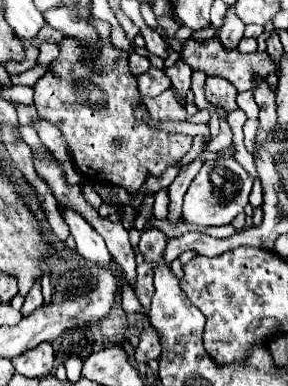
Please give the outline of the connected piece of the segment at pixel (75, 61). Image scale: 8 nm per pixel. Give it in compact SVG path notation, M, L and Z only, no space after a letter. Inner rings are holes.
M91 18L91 24L95 26L99 38L93 44L83 44L79 42L79 38L65 38L65 52L61 52L61 56L49 64L49 70L37 80L37 84L33 86L35 90L35 108L37 114L49 122L53 122L65 136L67 144L69 144L69 152L73 156L73 162L77 166L77 170L93 182L109 182L115 186L125 188L129 194L137 194L141 184L145 182L147 174L159 176L161 172L165 172L167 166L175 164L183 154L189 152L193 138L185 136L185 134L167 134L161 132L159 128L147 124L147 122L139 122L135 118L135 110L139 106L143 106L141 94L135 90L135 76L127 66L127 52L117 50L111 42L109 42L109 34L111 34L111 24L99 18ZM115 140L121 140L121 146L115 146Z

